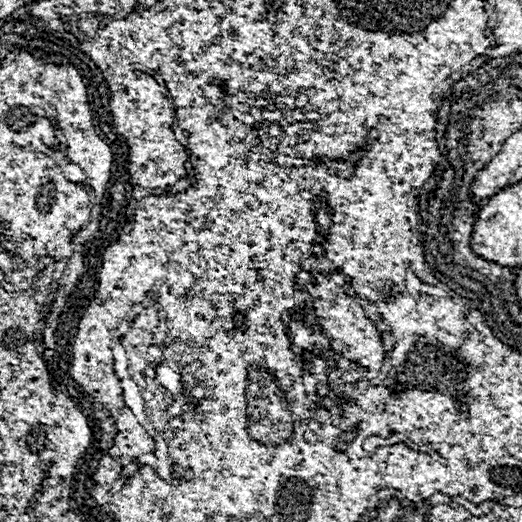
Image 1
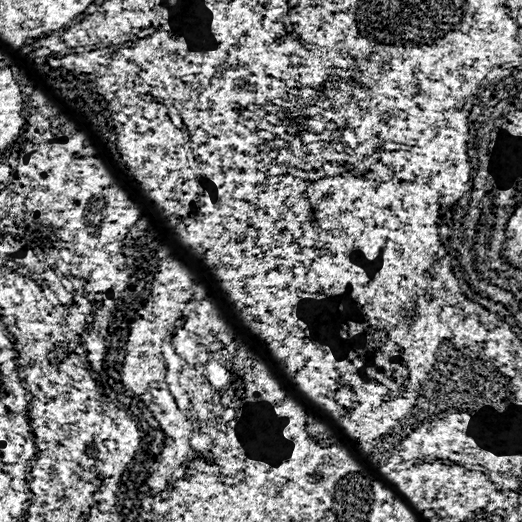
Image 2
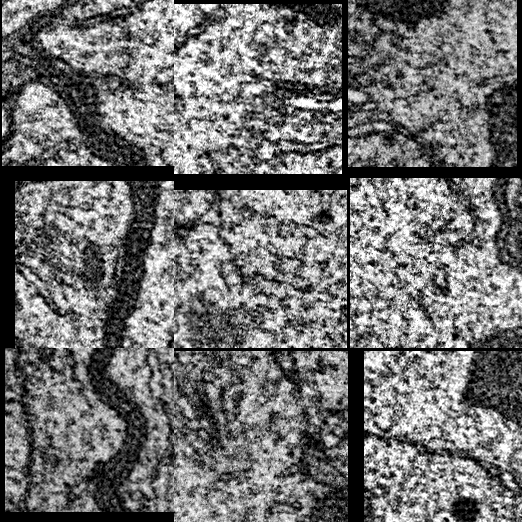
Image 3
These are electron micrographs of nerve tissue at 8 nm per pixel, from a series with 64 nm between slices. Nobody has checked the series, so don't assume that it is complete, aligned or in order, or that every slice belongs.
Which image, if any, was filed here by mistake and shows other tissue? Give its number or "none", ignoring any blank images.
none

